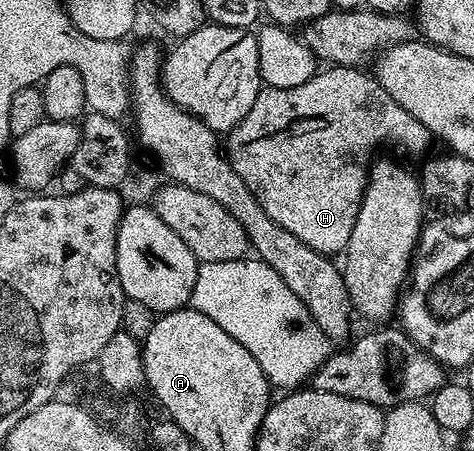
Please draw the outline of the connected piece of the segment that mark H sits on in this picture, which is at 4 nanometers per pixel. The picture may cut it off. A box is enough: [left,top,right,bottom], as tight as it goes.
[226,65,434,256]

